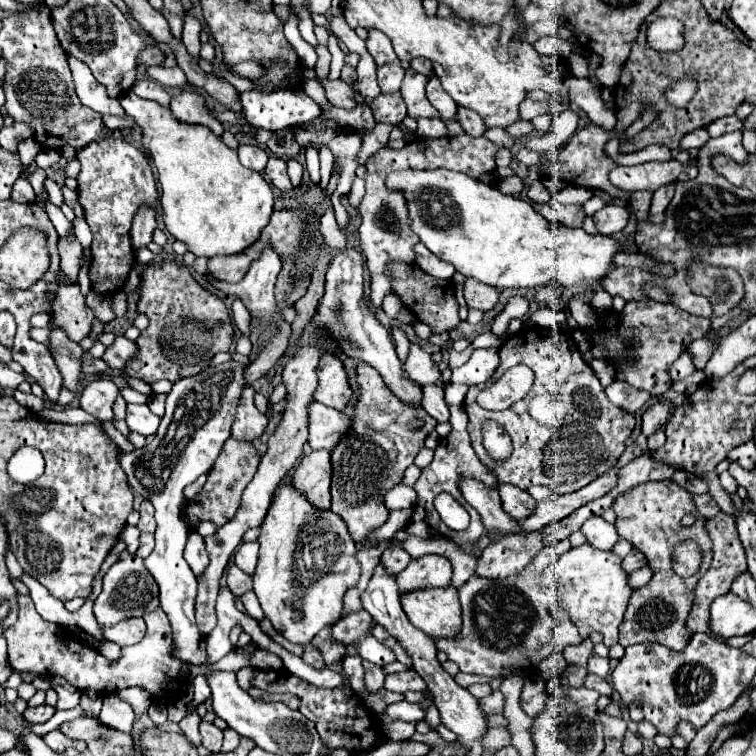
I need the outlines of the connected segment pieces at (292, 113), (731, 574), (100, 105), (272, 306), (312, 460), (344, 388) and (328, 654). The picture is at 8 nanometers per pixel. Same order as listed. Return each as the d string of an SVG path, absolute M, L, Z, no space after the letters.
M275 90L269 94L243 92L241 104L247 121L263 130L307 124L319 116L319 106L305 92L295 90Z
M721 512L717 518L713 520L707 520L707 530L709 530L709 536L713 540L713 546L715 546L715 552L713 552L713 562L711 562L711 568L707 570L707 574L701 578L701 584L697 584L695 588L695 604L693 604L693 612L689 614L689 630L691 632L703 632L703 634L709 634L713 640L717 642L725 642L723 636L715 634L709 626L709 606L711 602L717 598L717 596L723 596L725 592L731 590L731 584L735 580L737 574L745 572L747 570L747 560L745 560L745 550L743 550L743 544L739 540L739 534L737 534L737 526L735 526L735 520L731 514L725 514Z
M69 58L69 68L73 72L75 92L85 106L93 108L99 114L113 114L113 116L125 118L125 110L121 108L119 100L113 100L107 96L107 90L95 82L95 78L91 76L91 70L85 64L81 64L81 60Z
M267 246L261 252L261 256L253 260L249 272L241 282L237 284L219 282L219 292L239 296L251 312L253 326L261 330L271 330L275 314L279 312L279 306L273 296L273 286L279 270L281 270L281 258L273 250L273 246Z
M315 450L311 454L305 454L297 464L297 468L293 470L289 482L315 508L321 508L321 510L329 508L331 504L329 450Z
M323 354L317 366L317 378L319 384L313 398L329 408L343 410L349 404L353 392L349 390L347 374L343 370L341 360L335 358L333 354Z
M333 626L321 628L321 630L317 632L317 636L313 638L313 642L311 642L311 644L313 644L315 648L319 648L319 652L323 654L325 664L337 664L337 662L341 662L343 656L345 656L345 646L343 646L341 642L333 640L331 628L333 628Z

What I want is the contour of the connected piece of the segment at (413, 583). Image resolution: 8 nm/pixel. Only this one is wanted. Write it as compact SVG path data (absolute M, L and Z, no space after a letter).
M427 554L411 564L395 576L399 594L407 594L423 588L445 588L451 584L451 562L445 556Z

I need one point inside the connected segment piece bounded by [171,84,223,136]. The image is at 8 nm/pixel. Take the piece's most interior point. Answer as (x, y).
(188, 106)

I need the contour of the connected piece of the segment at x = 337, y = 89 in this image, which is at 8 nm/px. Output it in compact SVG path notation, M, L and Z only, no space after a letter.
M341 78L339 80L319 80L323 90L325 90L325 96L327 100L333 104L333 106L339 106L339 108L355 108L357 102L355 102L355 94L353 94L353 86L351 84L345 84Z

